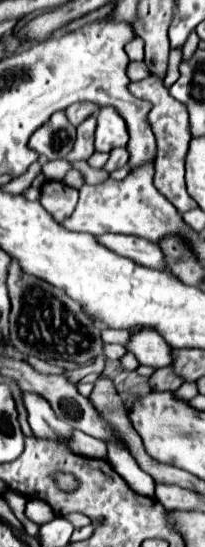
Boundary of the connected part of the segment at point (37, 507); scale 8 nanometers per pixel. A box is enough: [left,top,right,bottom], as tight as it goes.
[25,499,55,523]

